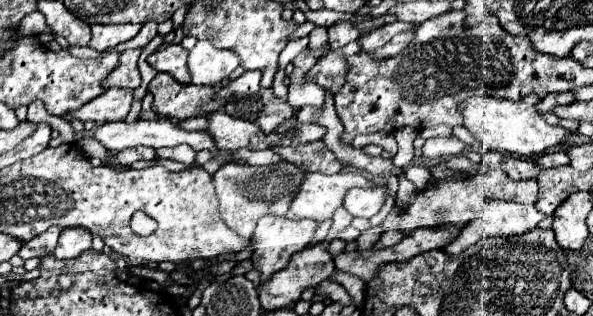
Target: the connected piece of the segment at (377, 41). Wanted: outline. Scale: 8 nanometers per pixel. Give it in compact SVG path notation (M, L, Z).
M396 21L396 23L390 23L390 25L384 25L376 31L370 31L366 35L362 35L358 39L360 43L360 49L370 53L378 47L384 47L388 43L388 39L392 39L396 33L402 33L402 31L408 31L408 29L416 29L416 25L408 25L408 23L402 23L402 21Z

